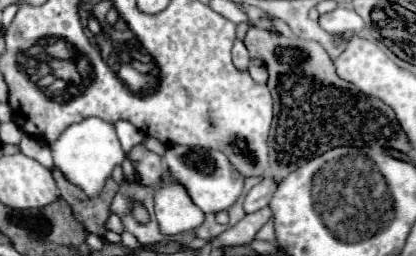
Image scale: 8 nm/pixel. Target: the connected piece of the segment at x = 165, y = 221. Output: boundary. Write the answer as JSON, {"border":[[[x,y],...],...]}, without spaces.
{"border":[[[167,173],[155,189],[155,217],[163,235],[179,235],[203,225],[203,213],[187,199],[187,191]]]}

